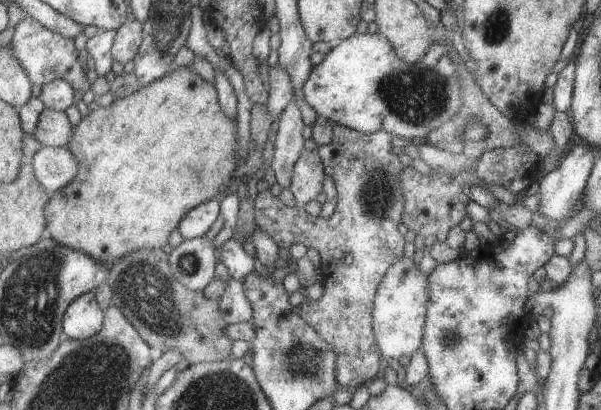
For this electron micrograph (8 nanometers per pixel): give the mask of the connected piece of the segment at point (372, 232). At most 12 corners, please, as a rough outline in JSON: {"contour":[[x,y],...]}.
{"contour":[[337,123],[323,219],[262,186],[254,223],[321,257],[298,315],[354,390],[383,366],[373,297],[403,255],[394,136]]}

